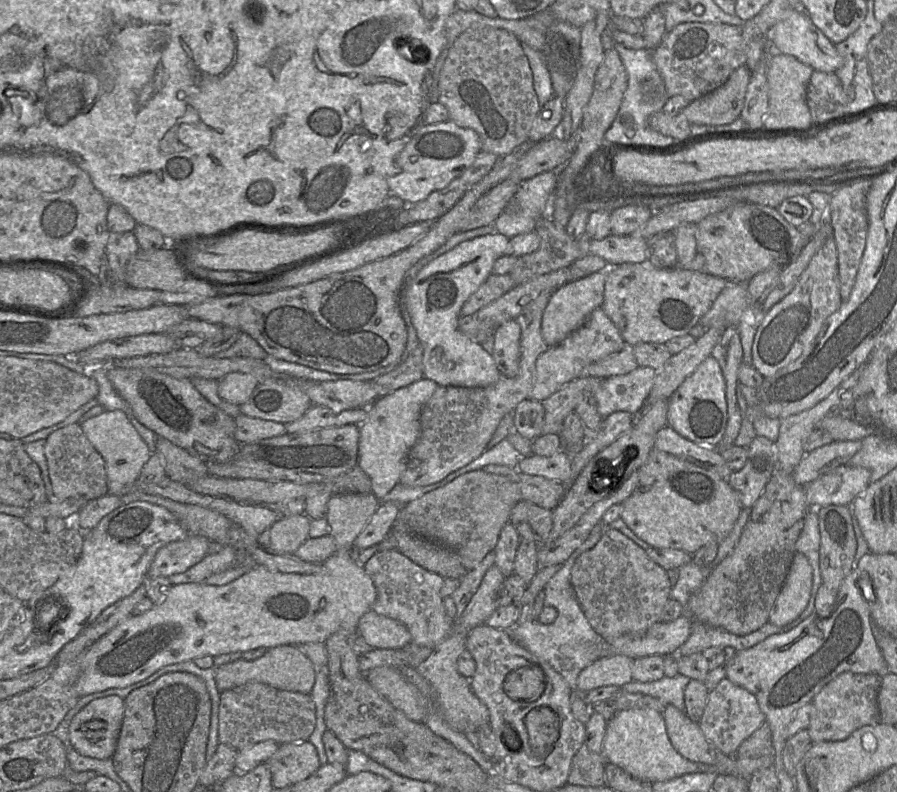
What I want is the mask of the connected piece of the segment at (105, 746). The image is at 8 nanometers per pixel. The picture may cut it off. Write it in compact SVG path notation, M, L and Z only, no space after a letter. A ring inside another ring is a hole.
M117 695L97 698L83 707L69 726L69 740L73 748L83 756L110 759L116 749L125 711L125 702Z

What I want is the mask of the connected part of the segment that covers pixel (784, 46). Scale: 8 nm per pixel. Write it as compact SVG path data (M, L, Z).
M802 8L784 14L768 30L766 38L776 52L795 57L814 71L835 73L842 65L842 58L835 45L813 24Z

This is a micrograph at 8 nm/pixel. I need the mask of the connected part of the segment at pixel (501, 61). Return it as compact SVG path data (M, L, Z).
M485 27L481 29L469 29L463 32L453 43L449 50L448 56L442 66L439 77L439 103L444 105L449 113L449 120L460 127L474 130L481 142L481 151L489 152L503 157L514 151L521 144L528 141L528 133L532 127L533 121L540 111L541 105L538 101L537 95L533 86L533 73L529 64L529 60L525 55L520 41L515 35L504 30L492 27Z

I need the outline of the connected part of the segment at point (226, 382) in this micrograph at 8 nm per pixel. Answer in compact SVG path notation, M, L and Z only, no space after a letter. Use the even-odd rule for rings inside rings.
M232 372L218 380L218 394L223 400L241 406L259 384L260 381L252 374Z

